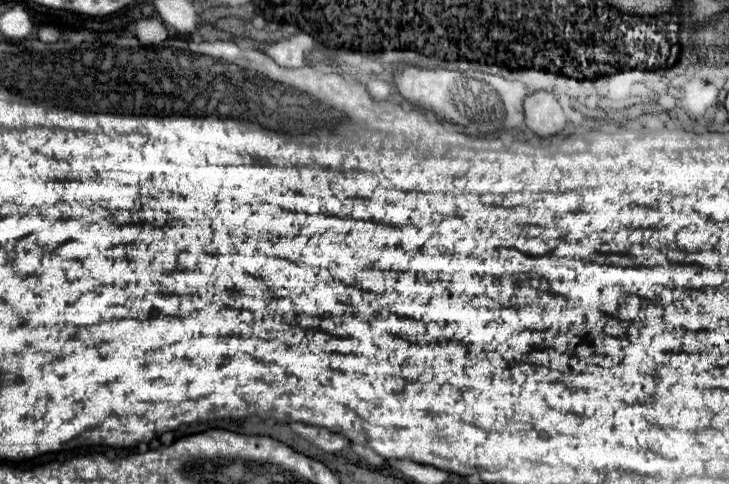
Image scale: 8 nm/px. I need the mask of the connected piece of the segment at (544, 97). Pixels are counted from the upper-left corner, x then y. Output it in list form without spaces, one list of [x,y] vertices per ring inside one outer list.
[[[534,92],[524,100],[526,126],[538,136],[554,136],[566,126],[566,114],[550,92]]]

